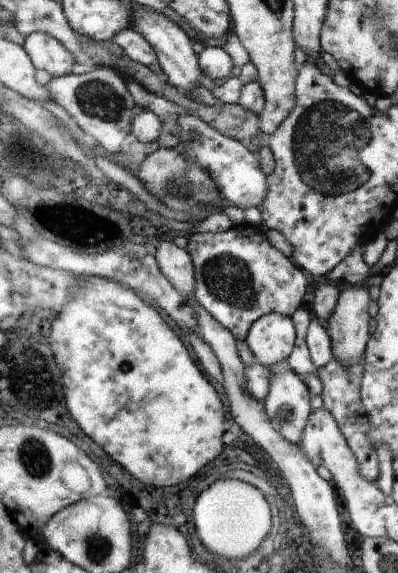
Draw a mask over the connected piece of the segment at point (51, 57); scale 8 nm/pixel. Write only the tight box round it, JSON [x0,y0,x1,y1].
[24,32,79,78]

